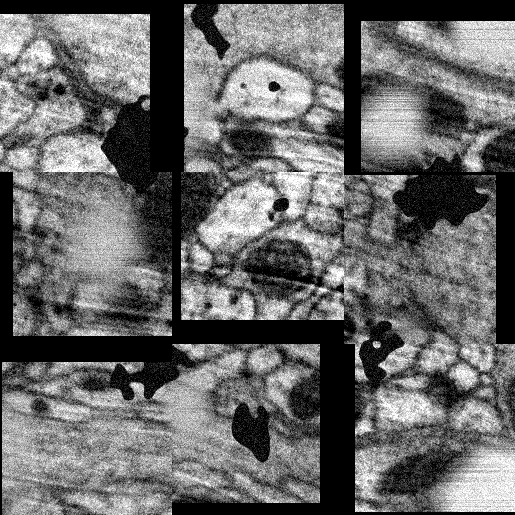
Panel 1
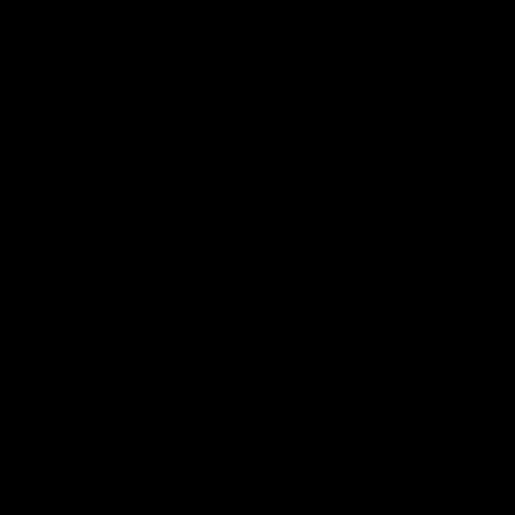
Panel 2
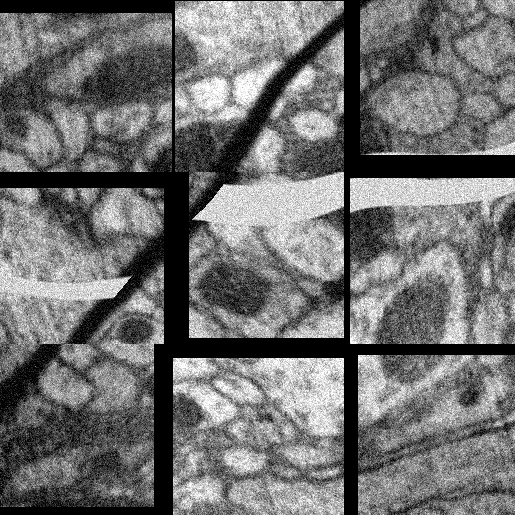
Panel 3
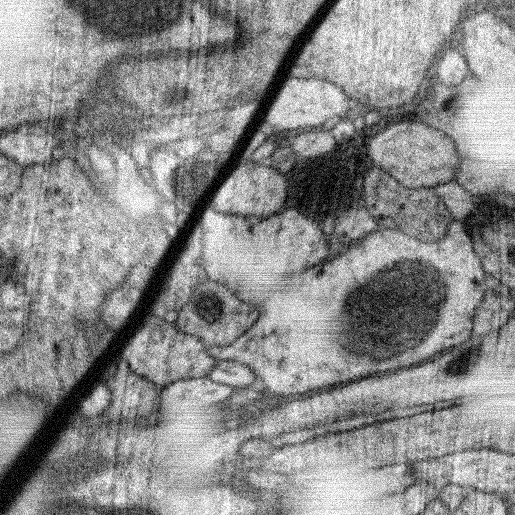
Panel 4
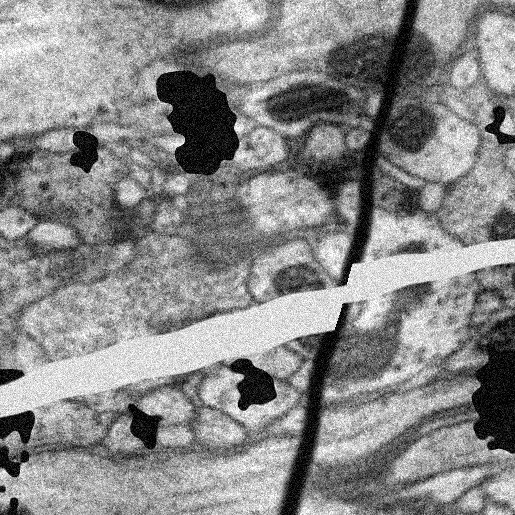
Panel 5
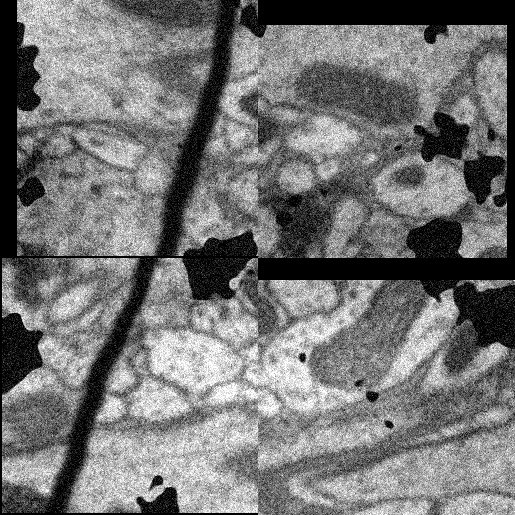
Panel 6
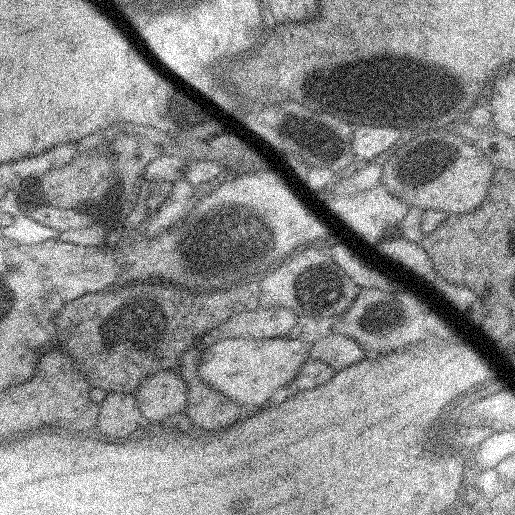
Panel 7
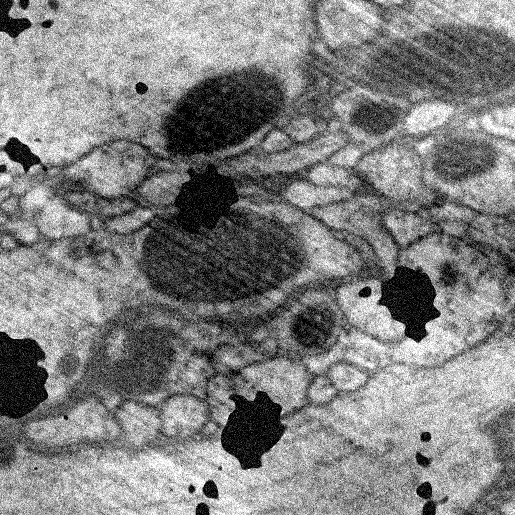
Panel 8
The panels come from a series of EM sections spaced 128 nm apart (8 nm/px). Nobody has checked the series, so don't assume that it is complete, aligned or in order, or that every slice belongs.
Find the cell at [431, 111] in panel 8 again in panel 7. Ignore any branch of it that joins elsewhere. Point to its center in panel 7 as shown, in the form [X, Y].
[370, 142]

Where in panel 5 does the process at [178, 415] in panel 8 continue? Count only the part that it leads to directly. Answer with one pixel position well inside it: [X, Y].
[167, 407]

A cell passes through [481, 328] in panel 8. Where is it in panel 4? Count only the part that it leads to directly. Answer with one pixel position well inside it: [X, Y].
[405, 300]

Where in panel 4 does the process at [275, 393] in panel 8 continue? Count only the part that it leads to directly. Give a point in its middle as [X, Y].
[156, 349]

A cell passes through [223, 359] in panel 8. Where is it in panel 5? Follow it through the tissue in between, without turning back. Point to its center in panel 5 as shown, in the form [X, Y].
[272, 361]

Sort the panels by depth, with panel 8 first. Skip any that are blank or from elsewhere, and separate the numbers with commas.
8, 7, 5, 6, 4, 3, 1

